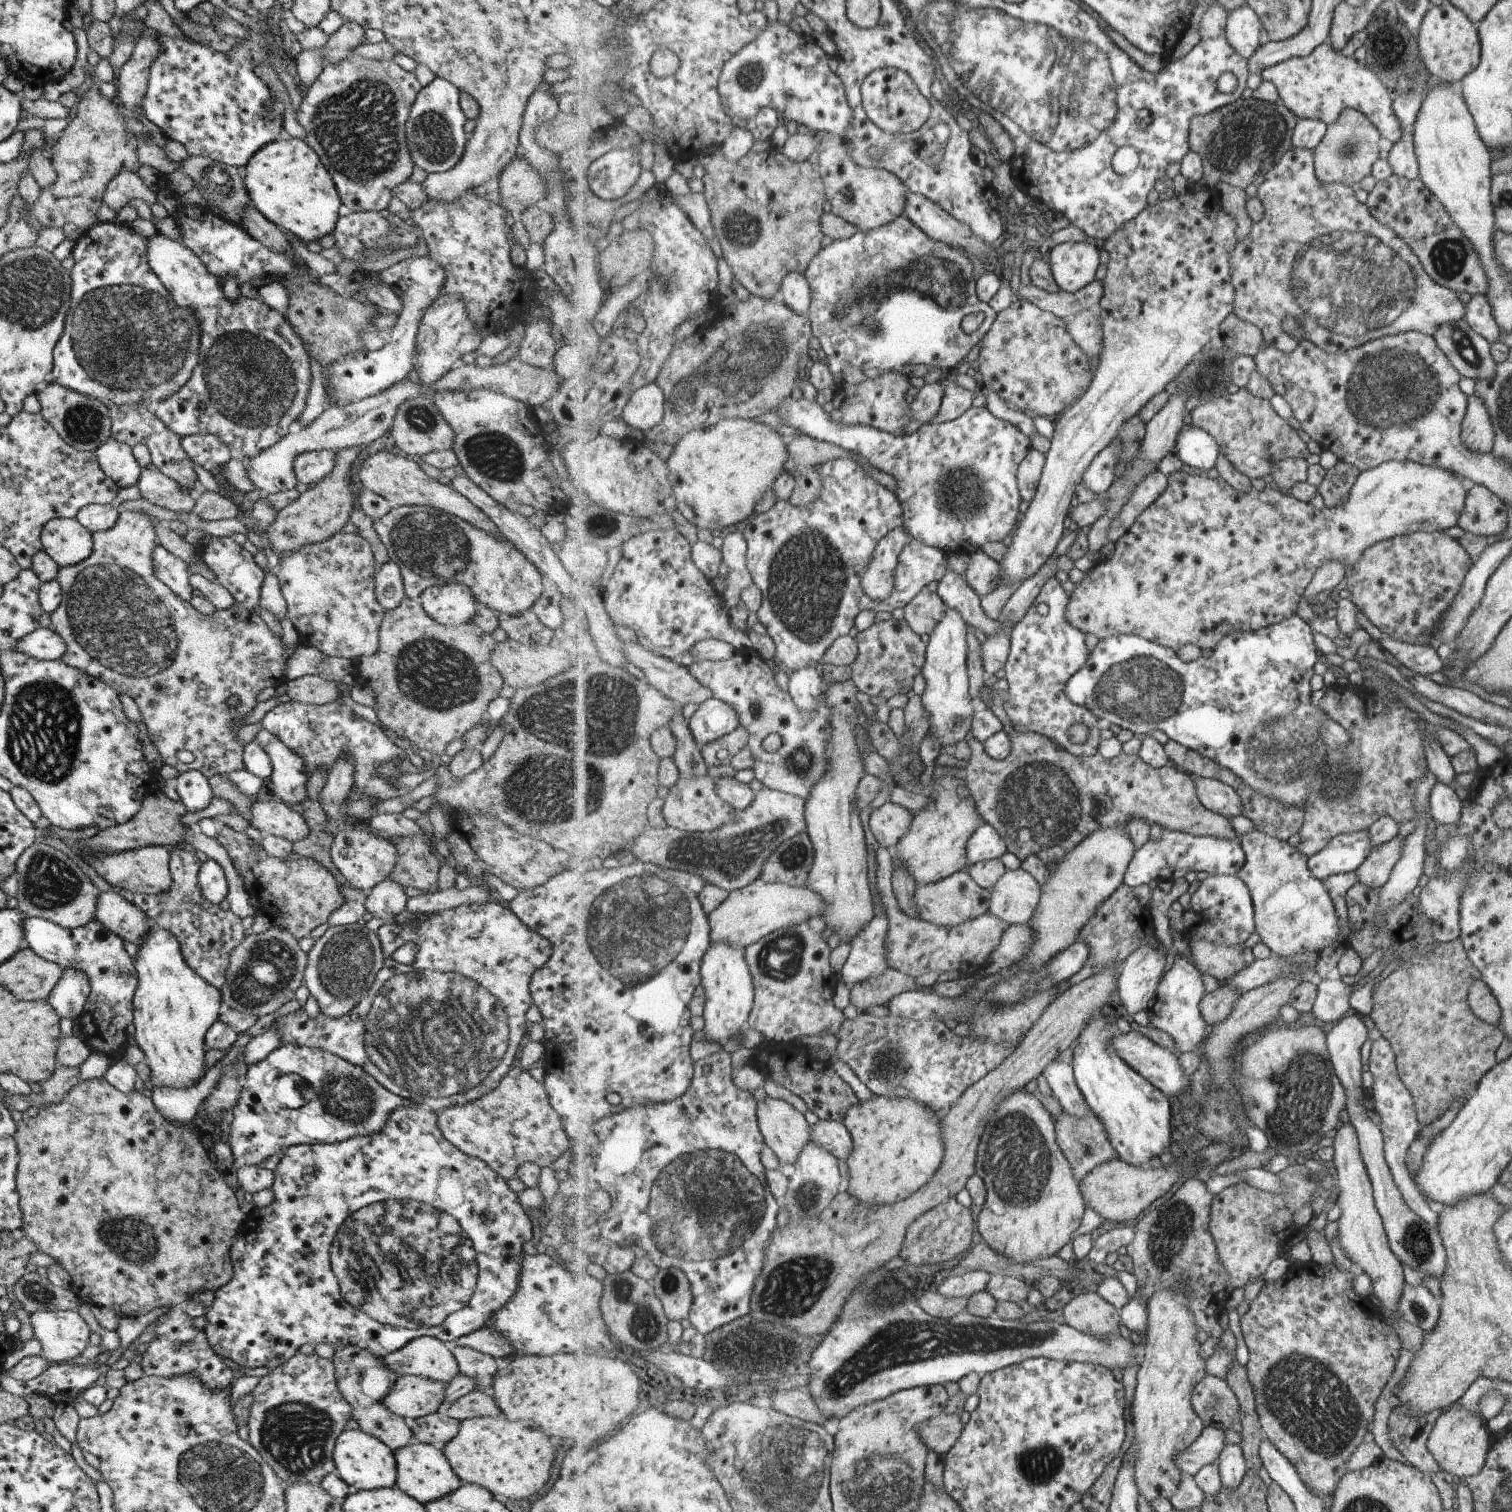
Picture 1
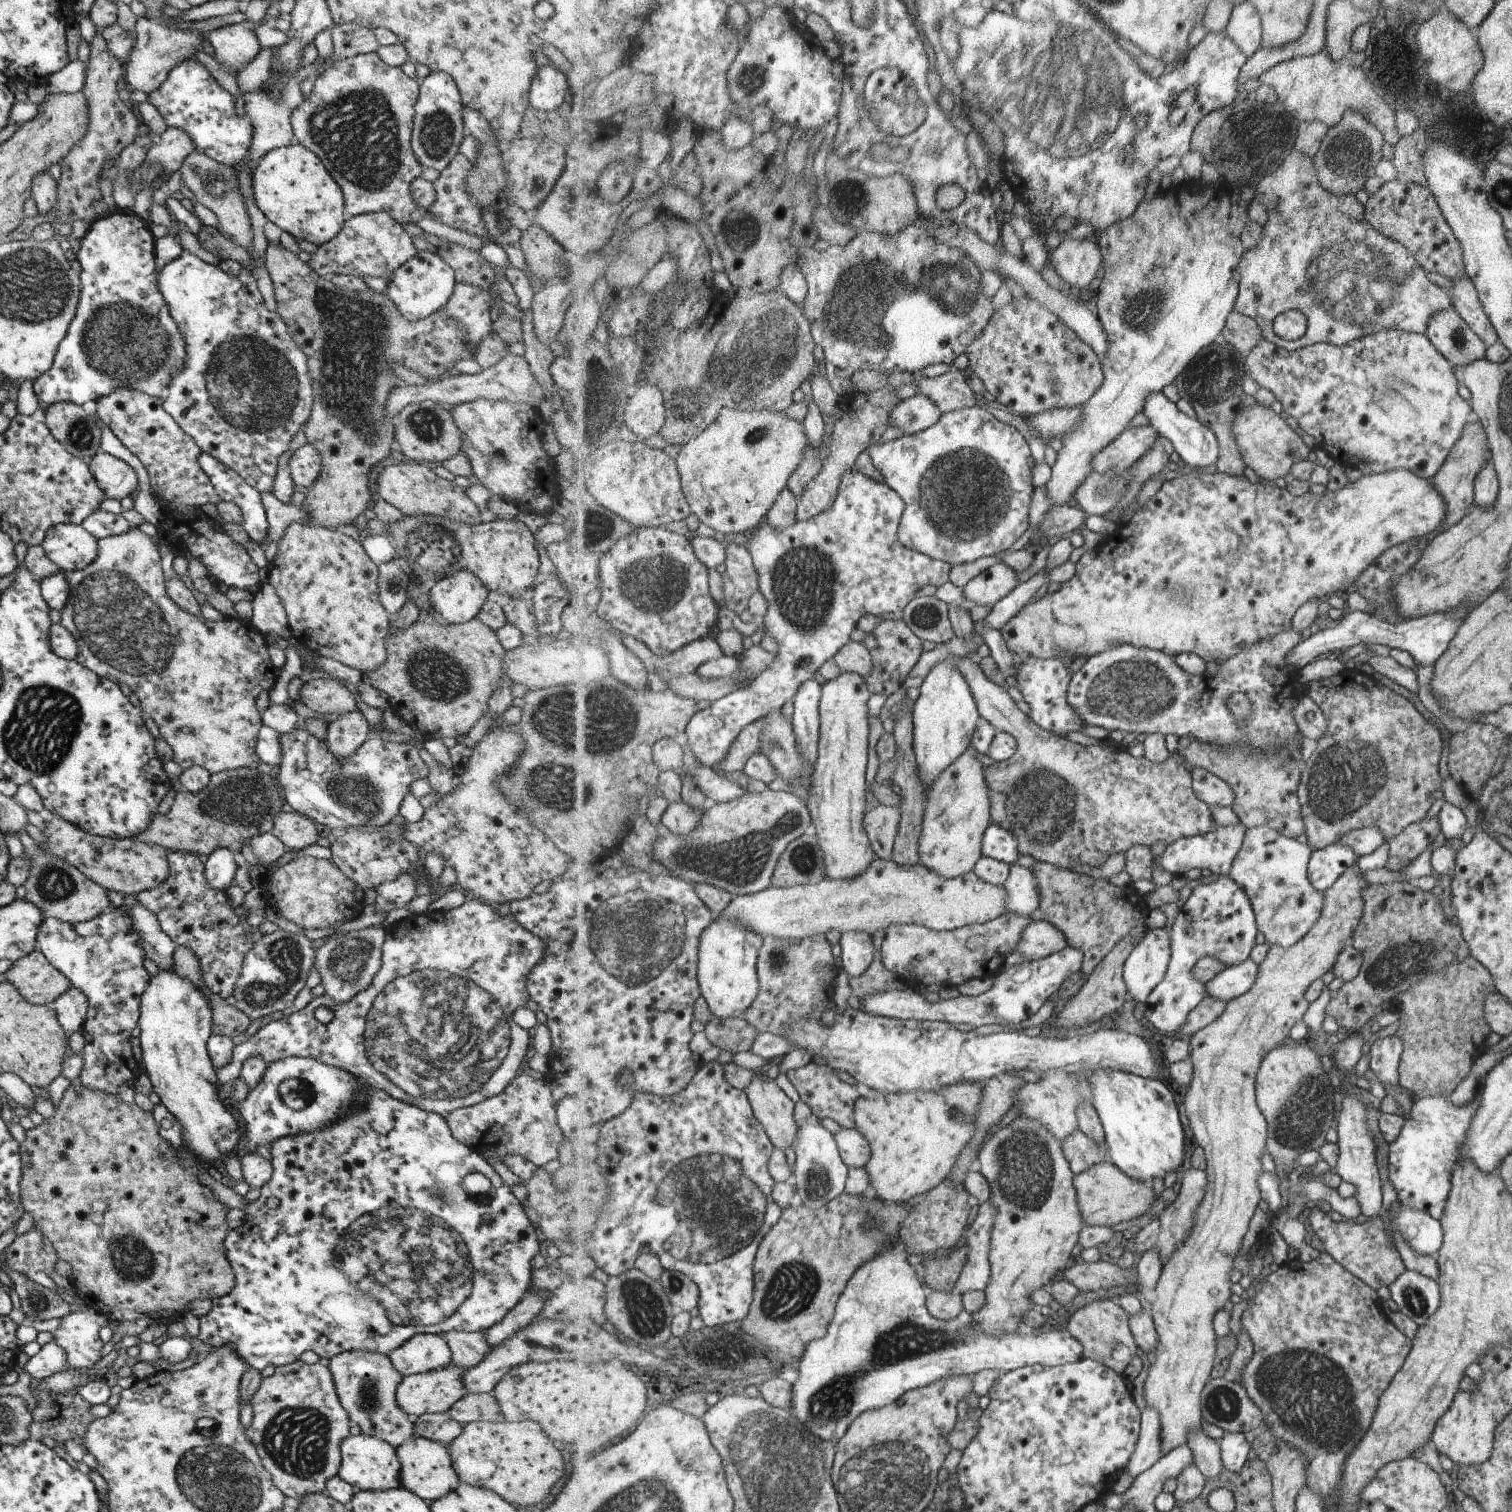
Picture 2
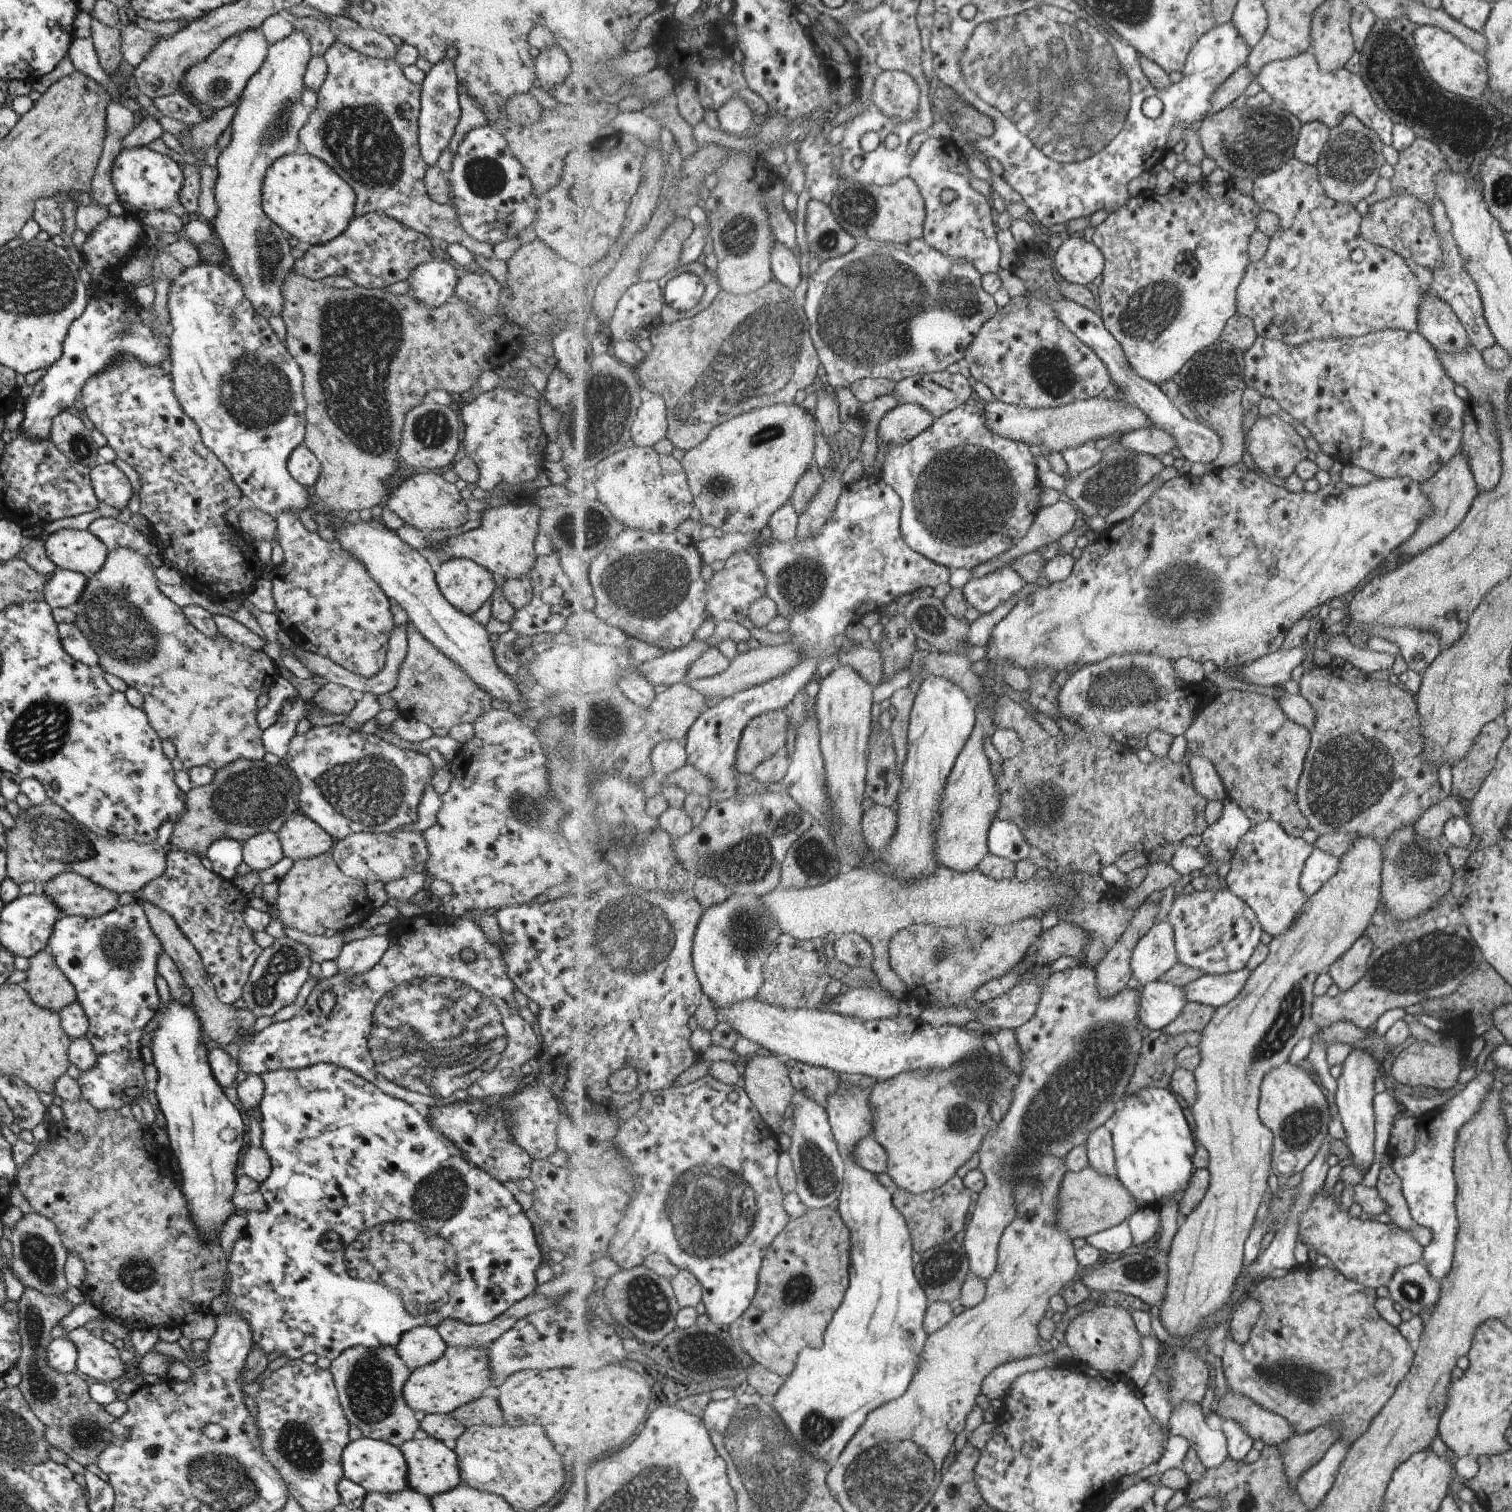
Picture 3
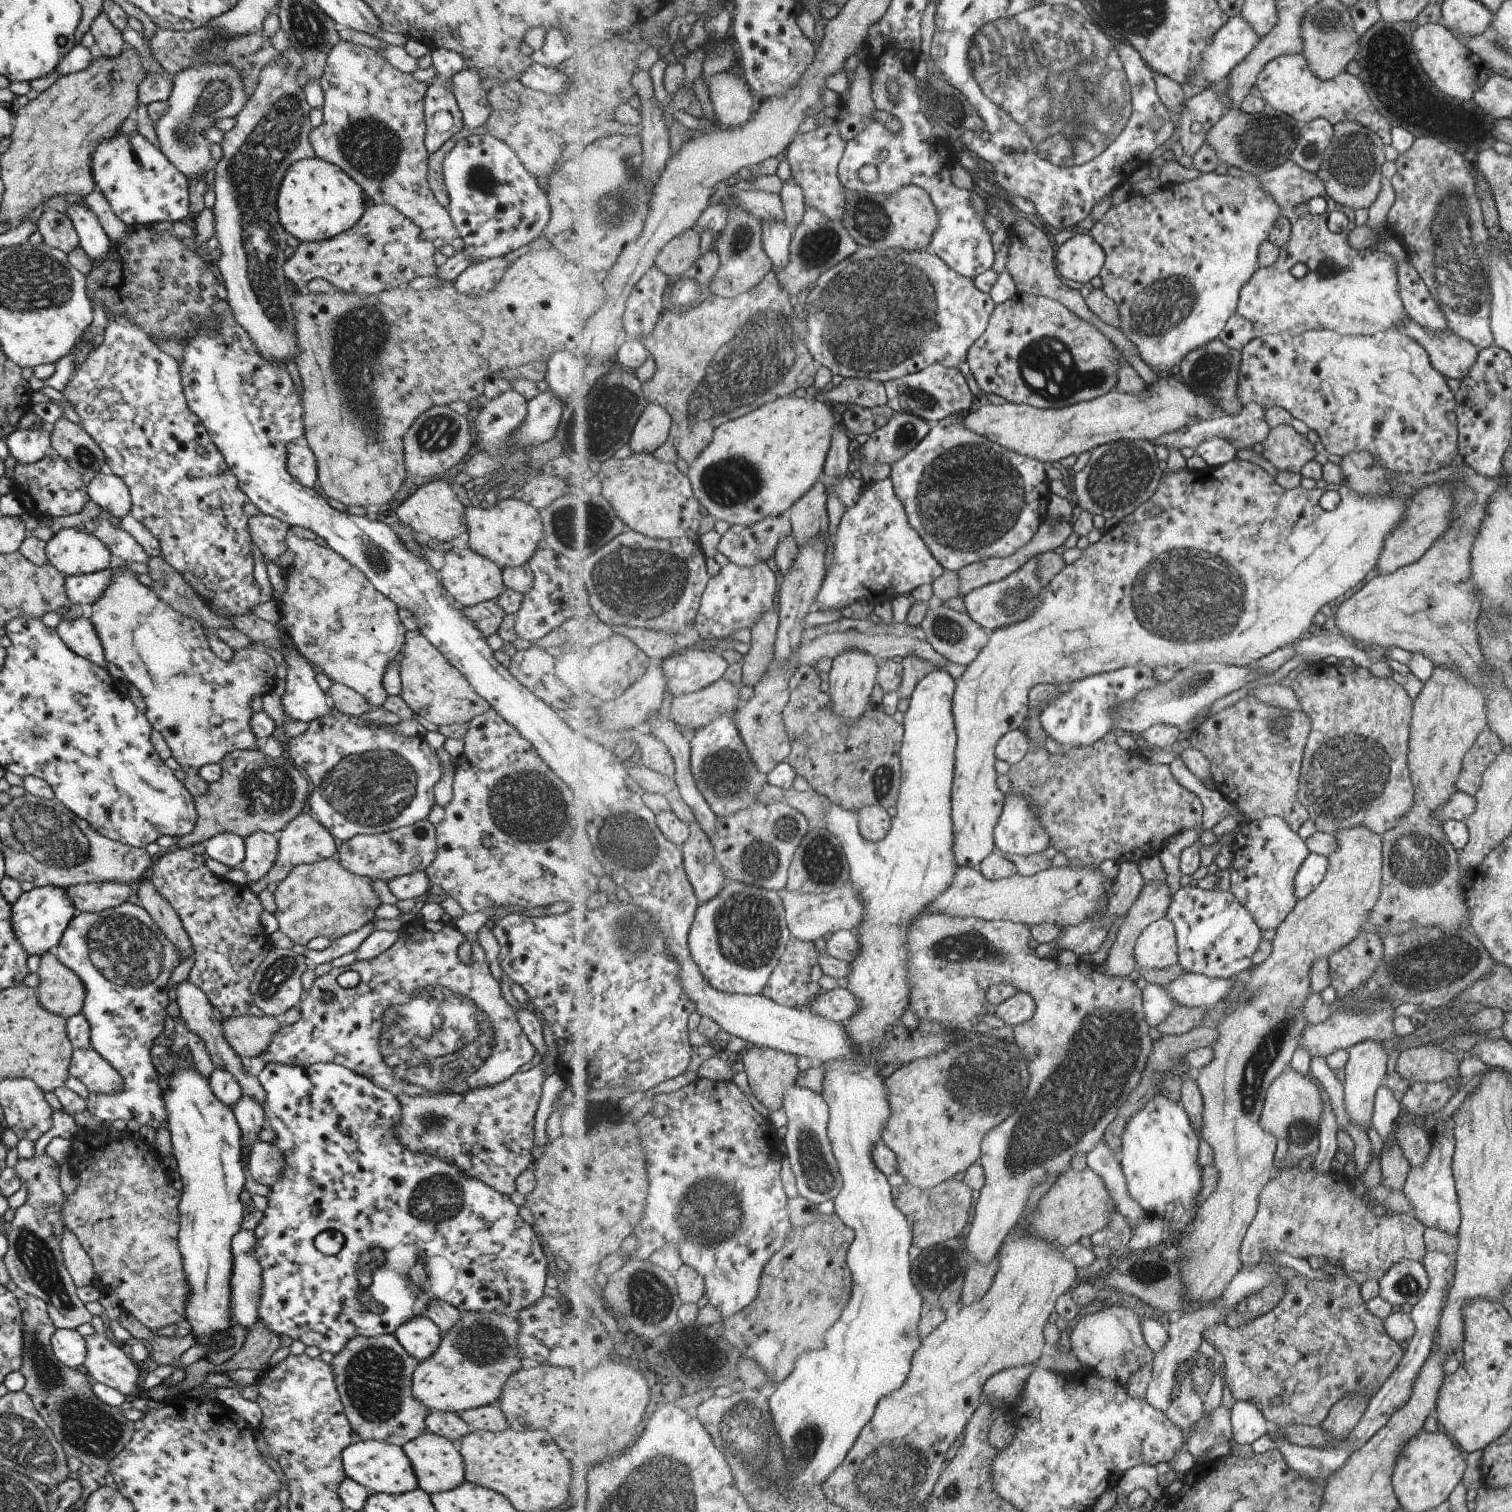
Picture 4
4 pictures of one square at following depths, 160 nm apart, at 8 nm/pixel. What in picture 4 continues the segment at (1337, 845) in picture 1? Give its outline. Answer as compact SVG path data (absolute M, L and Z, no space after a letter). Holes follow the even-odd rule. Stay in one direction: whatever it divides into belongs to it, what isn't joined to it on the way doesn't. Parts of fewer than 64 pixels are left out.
M1310 853L1294 880L1295 894L1299 901L1313 893L1323 882L1329 864L1328 857Z

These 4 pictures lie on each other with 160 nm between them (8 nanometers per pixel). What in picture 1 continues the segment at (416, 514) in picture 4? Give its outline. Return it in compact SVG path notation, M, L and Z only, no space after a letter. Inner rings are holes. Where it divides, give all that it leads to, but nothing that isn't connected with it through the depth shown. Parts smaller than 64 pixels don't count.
M382 450L378 454L369 455L362 462L361 468L356 467L356 470L356 478L359 479L362 486L385 498L393 507L415 504L436 508L468 522L479 530L491 533L498 539L503 539L497 527L474 504L455 492L445 480L435 480L425 475L418 464L405 456L386 453L385 450Z

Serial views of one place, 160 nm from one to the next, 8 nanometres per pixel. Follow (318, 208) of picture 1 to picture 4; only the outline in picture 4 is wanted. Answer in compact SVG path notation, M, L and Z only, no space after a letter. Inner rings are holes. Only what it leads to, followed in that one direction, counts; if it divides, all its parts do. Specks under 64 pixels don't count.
M304 158L288 166L276 196L283 230L300 242L324 241L349 230L366 208L364 192L338 166L320 158Z

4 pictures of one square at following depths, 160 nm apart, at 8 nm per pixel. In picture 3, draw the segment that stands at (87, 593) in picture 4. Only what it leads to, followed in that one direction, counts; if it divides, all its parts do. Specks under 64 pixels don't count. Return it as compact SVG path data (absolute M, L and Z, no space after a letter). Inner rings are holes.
M56 569L44 584L44 601L50 609L75 604L83 592L86 580L86 576L81 573L67 569Z

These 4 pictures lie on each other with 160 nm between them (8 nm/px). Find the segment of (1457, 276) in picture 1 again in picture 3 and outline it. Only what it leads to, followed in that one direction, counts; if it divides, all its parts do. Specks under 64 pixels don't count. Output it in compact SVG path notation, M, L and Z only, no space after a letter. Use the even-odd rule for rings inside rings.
M1395 192L1391 198L1369 207L1363 217L1362 235L1376 245L1391 248L1397 252L1401 250L1401 254L1405 254L1407 260L1412 258L1423 266L1442 264L1440 239L1434 230L1430 208L1415 195Z

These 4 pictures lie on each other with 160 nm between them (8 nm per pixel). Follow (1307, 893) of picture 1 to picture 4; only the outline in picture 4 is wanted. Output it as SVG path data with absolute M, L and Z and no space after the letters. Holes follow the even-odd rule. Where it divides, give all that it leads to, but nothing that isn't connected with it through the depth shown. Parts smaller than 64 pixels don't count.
M1266 816L1254 821L1247 819L1235 834L1231 847L1235 860L1230 869L1229 890L1263 930L1277 931L1299 902L1294 880L1311 853L1306 840L1297 834L1286 818Z

